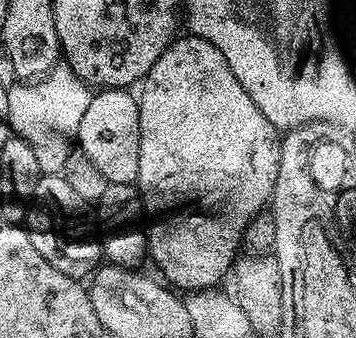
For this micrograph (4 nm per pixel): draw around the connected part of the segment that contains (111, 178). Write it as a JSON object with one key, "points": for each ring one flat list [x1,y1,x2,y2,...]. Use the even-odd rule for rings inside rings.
{"points":[[122,87,97,90,86,113,82,113,82,125,78,125,78,133,74,139,79,150,84,151,90,161,94,161,108,184,135,184,140,148,140,104,137,96]]}

